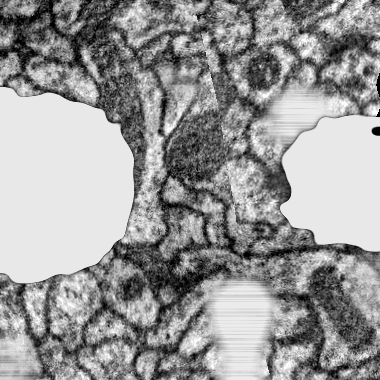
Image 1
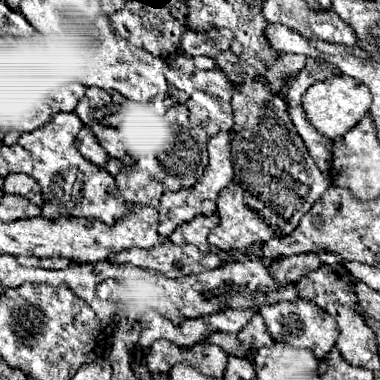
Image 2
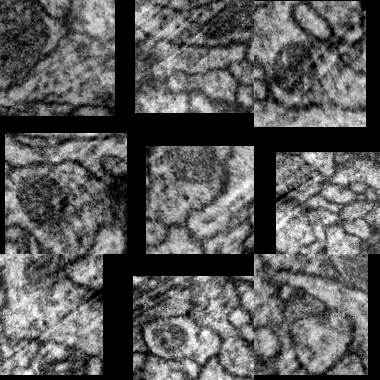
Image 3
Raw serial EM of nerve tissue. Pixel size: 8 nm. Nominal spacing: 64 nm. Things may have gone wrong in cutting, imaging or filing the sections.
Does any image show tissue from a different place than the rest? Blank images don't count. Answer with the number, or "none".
none

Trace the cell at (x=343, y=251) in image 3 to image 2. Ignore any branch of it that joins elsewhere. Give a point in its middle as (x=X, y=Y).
(x=209, y=113)

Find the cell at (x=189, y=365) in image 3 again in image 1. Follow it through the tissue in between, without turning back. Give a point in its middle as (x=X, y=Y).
(x=112, y=367)

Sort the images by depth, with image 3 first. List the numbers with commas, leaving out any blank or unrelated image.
3, 2, 1

